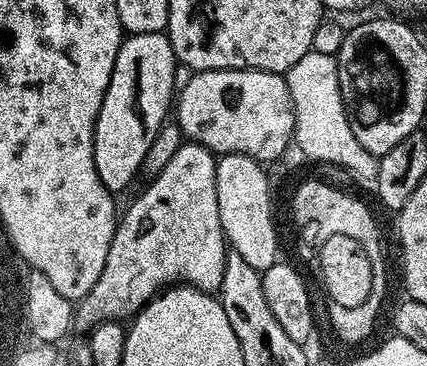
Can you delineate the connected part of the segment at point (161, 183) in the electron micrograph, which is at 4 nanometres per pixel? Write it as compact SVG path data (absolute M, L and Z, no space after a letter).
M184 141L181 144L165 161L156 180L129 205L125 215L123 212L119 216L116 232L110 241L110 253L106 253L106 265L102 265L102 277L98 277L94 289L75 304L74 327L77 332L88 333L104 320L131 320L154 296L173 285L219 292L230 248L224 238L222 217L218 217L217 156L197 143Z

